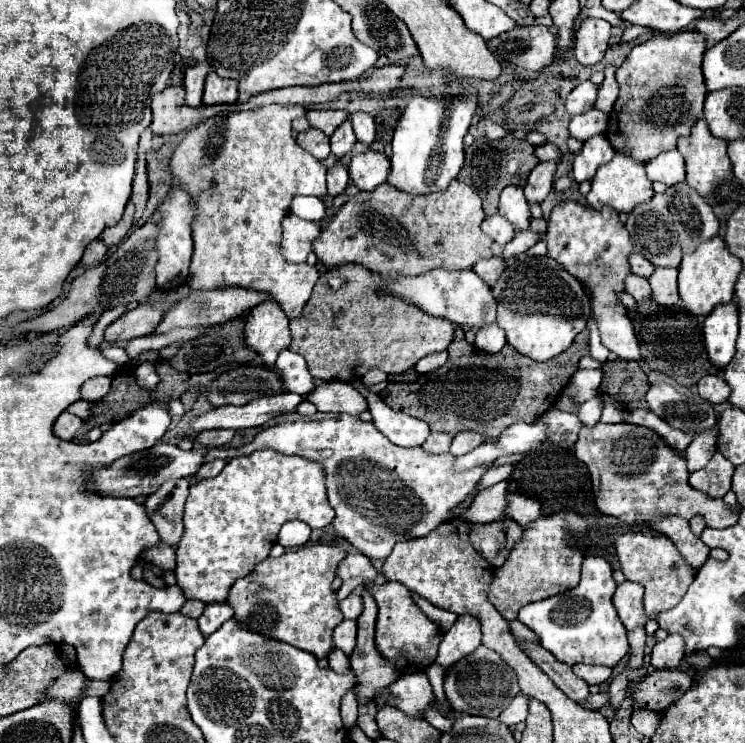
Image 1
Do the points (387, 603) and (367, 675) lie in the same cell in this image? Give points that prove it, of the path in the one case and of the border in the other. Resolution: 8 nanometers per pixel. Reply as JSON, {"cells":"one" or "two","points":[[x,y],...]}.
{"cells":"two","points":[[365,591],[372,595],[377,604],[375,641],[378,650],[380,654],[384,655],[386,660],[397,666],[401,675]]}

